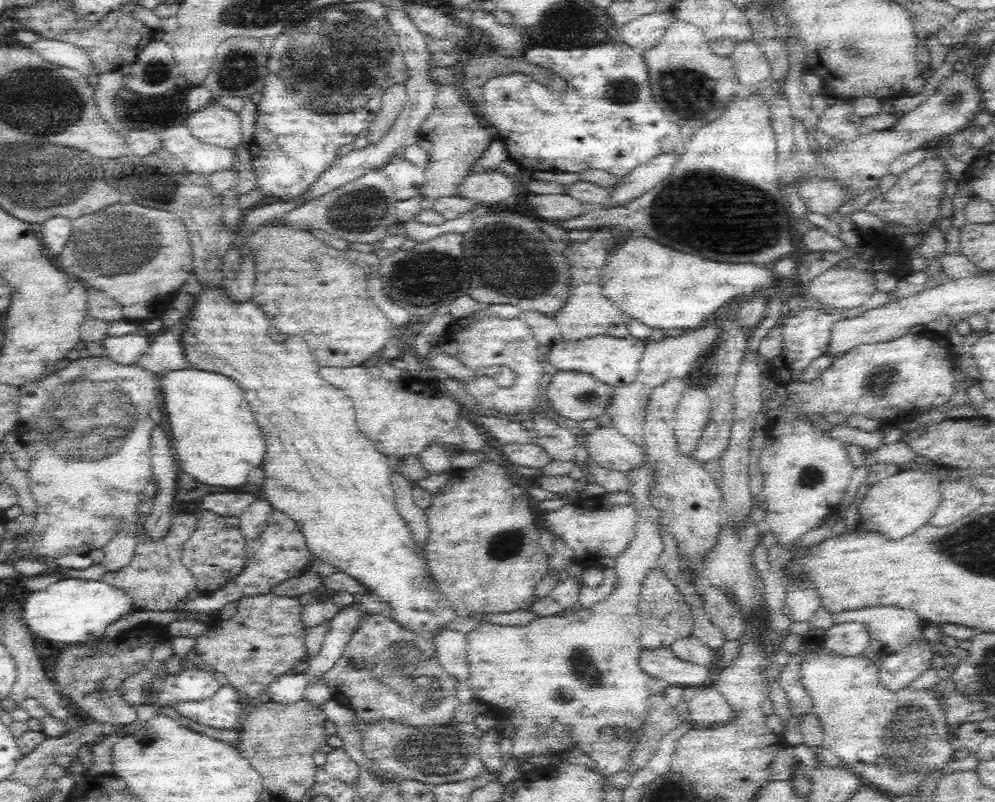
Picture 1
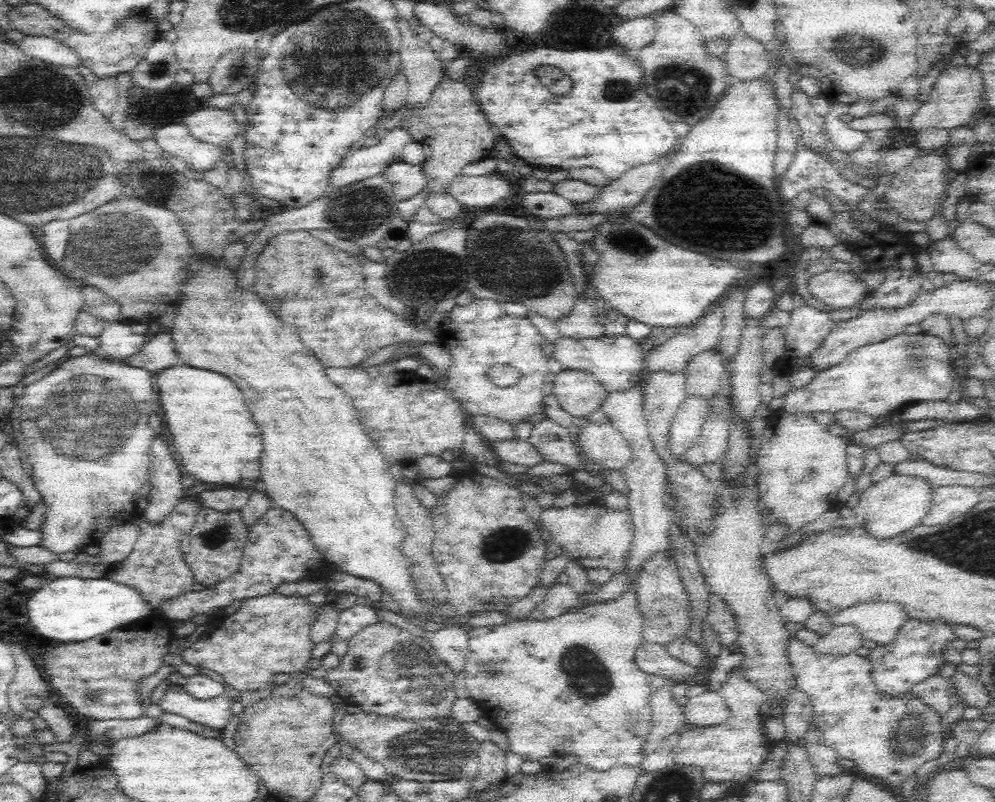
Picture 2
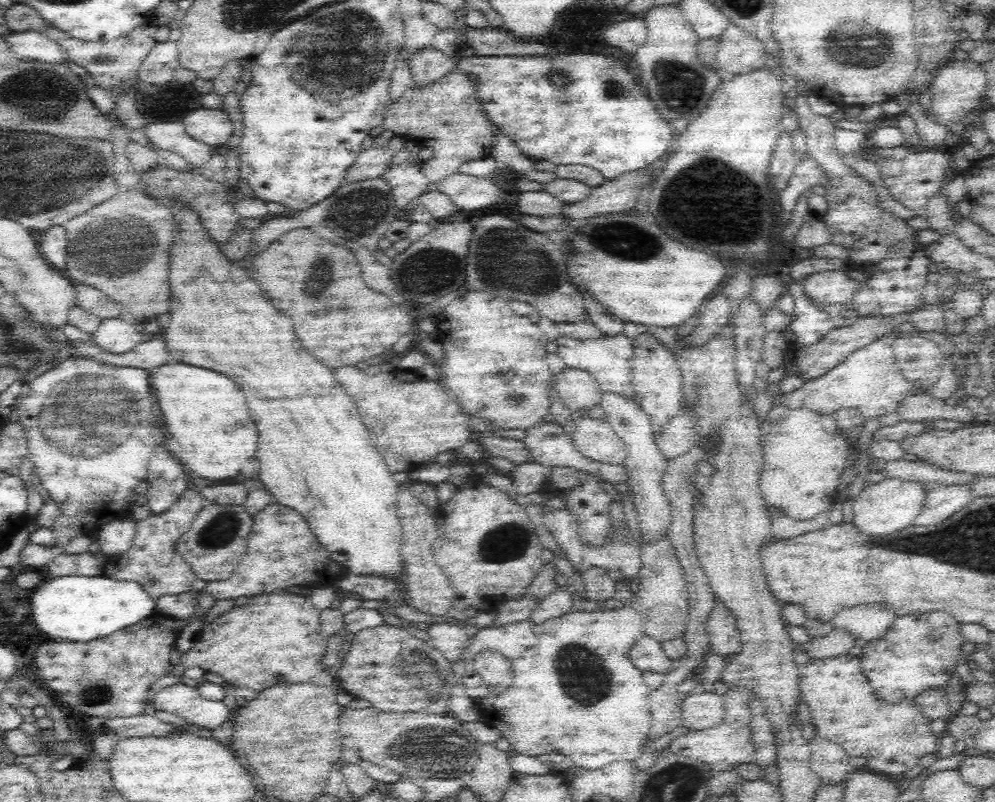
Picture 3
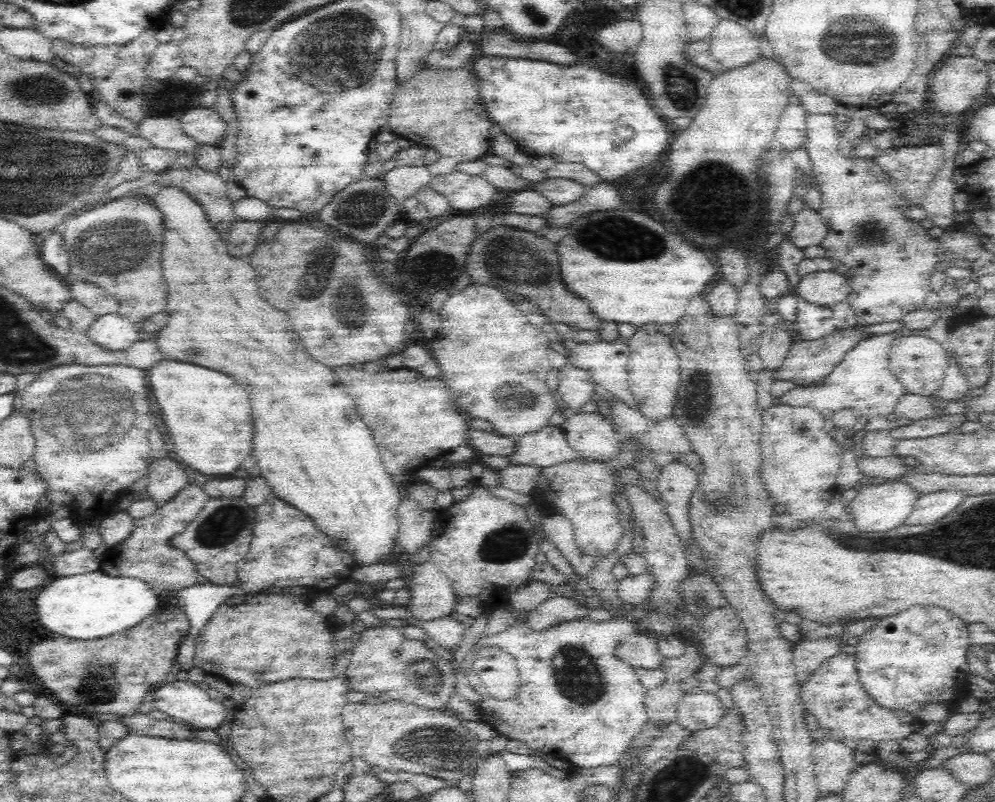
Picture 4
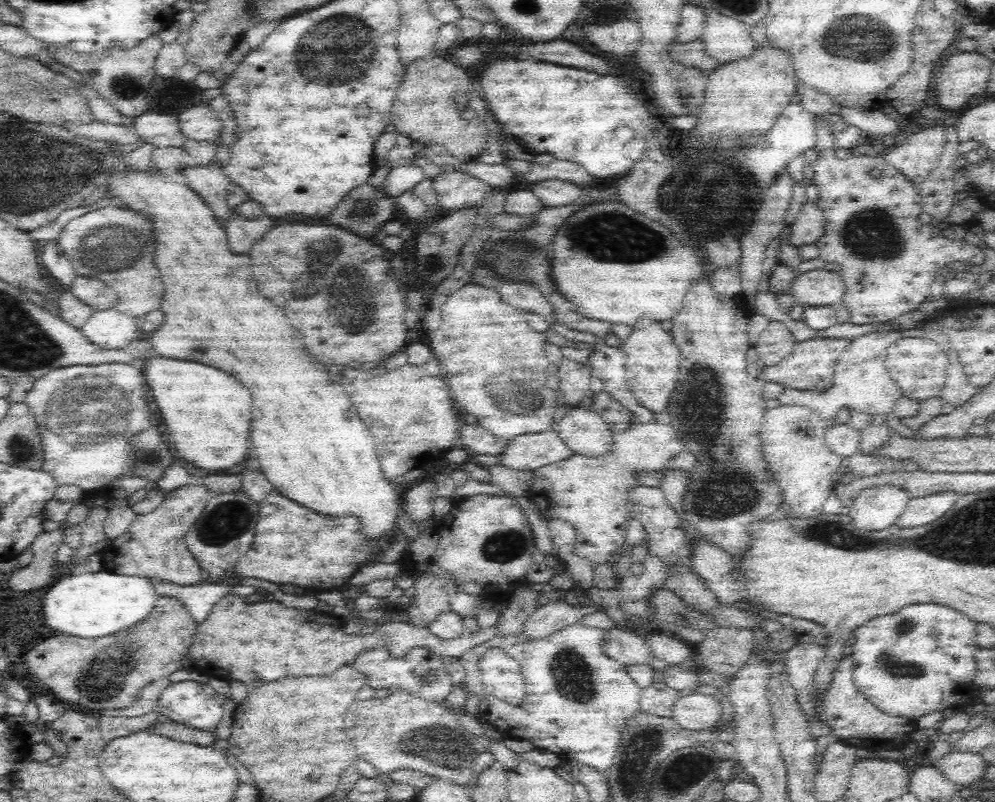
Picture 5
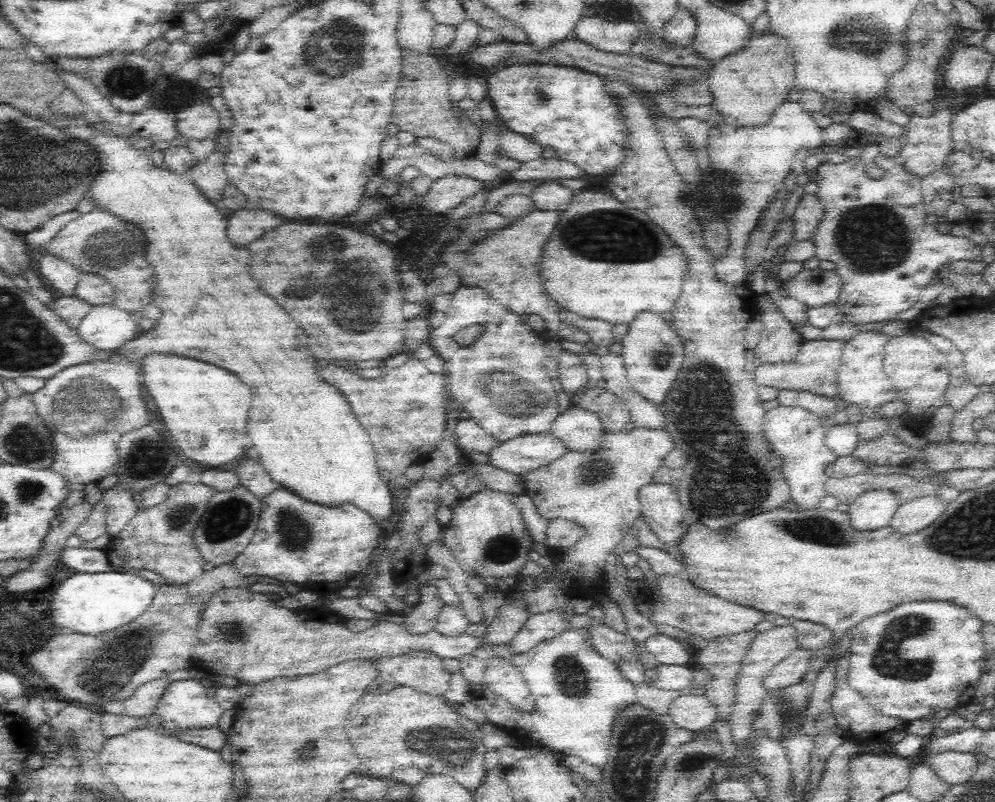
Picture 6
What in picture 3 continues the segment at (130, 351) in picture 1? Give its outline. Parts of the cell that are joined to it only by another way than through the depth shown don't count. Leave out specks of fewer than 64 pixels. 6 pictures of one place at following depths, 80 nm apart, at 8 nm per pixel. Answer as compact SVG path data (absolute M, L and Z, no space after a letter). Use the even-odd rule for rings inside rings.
M120 317L104 319L92 336L93 342L110 354L129 353L148 337L144 332L138 333L132 323L124 322Z

